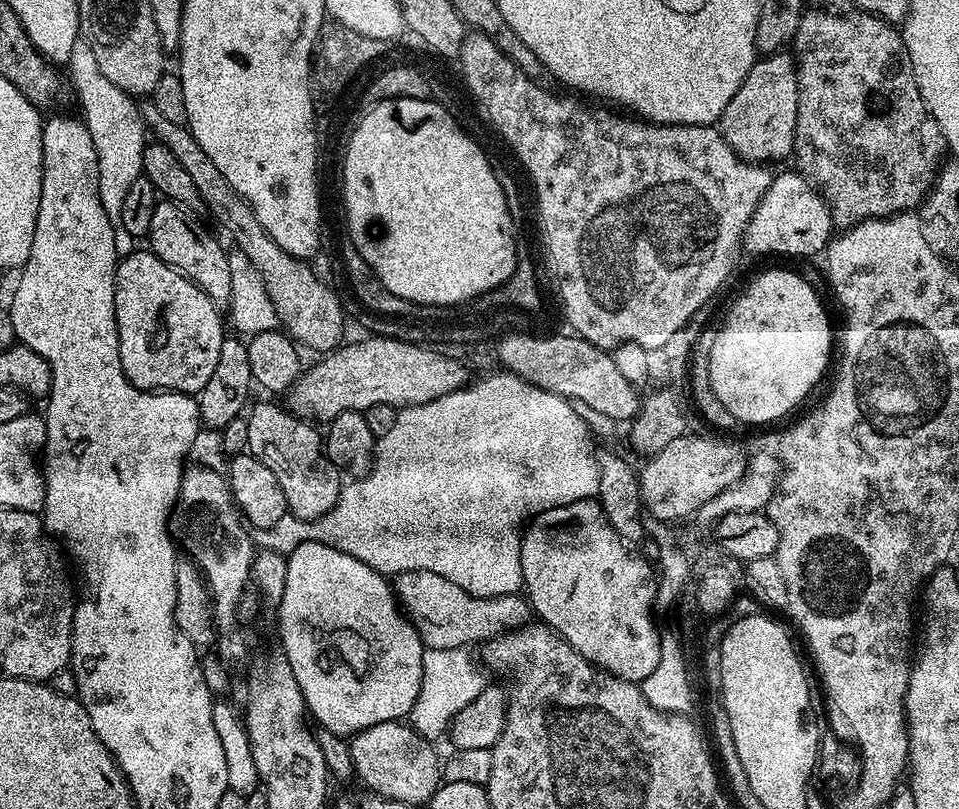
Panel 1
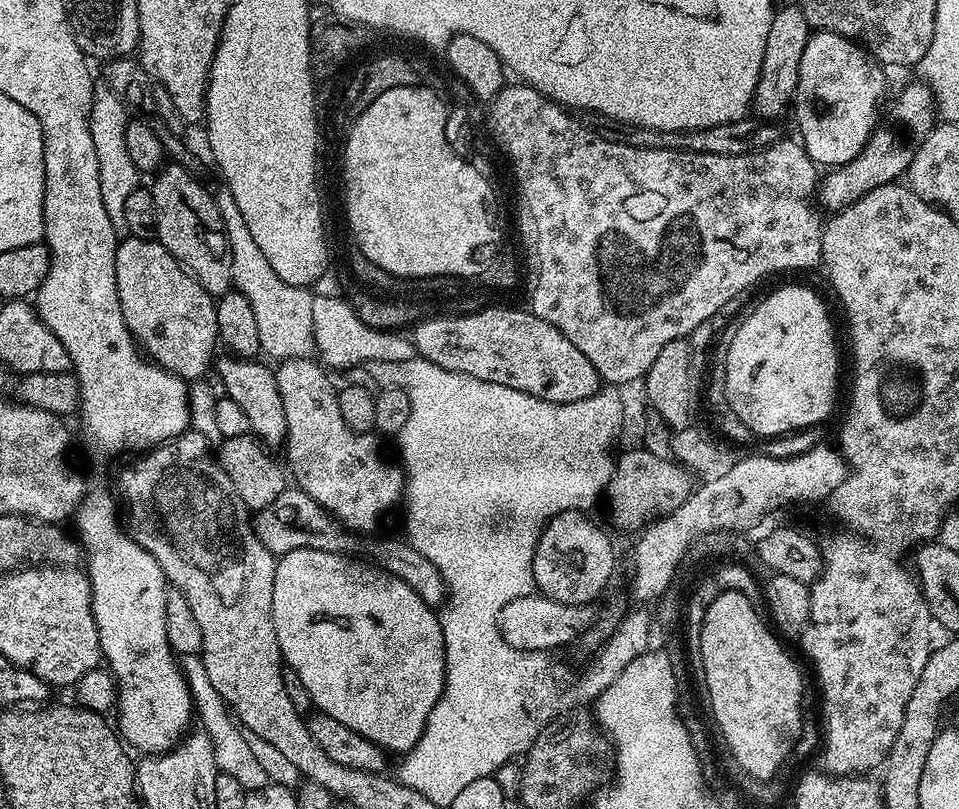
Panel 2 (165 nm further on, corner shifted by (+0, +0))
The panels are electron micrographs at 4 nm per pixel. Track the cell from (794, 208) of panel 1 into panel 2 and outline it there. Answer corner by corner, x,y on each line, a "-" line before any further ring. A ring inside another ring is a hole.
923,82
915,83
906,85
897,94
896,101
887,105
876,131
849,164
833,167
825,171
828,172
825,176
823,173
818,184
818,204
821,209
829,208
829,213
838,213
846,206
858,202
858,198
870,194
870,190
897,183
907,173
918,146
922,146
926,134
930,134
930,130
938,123
936,100
931,90

